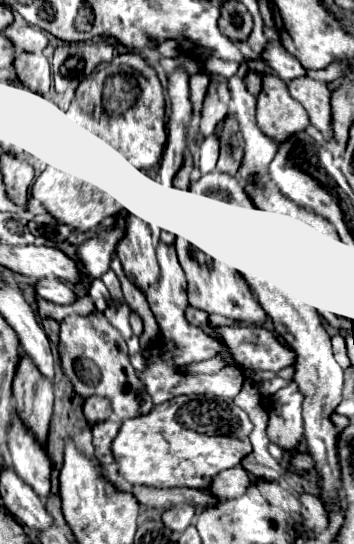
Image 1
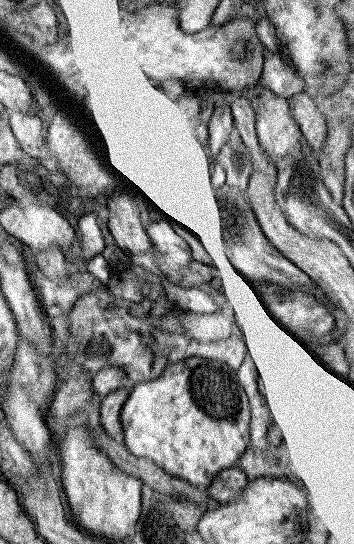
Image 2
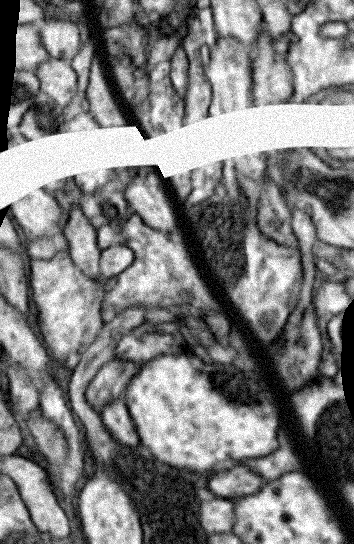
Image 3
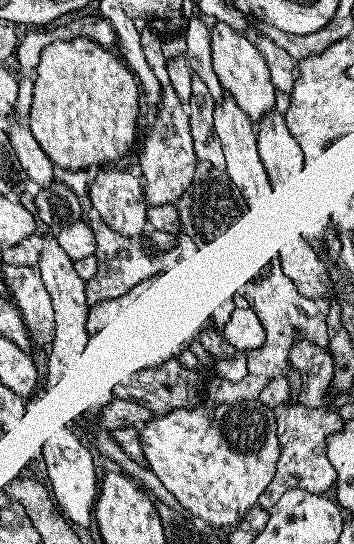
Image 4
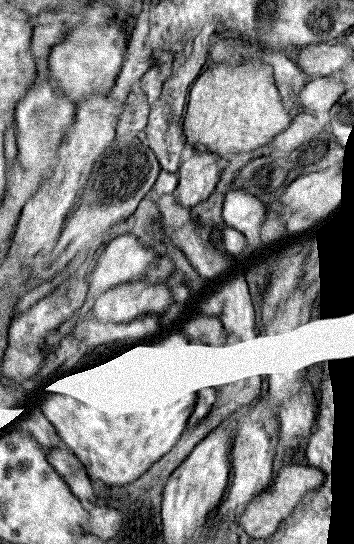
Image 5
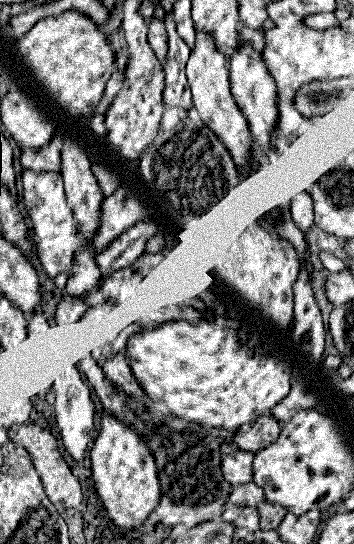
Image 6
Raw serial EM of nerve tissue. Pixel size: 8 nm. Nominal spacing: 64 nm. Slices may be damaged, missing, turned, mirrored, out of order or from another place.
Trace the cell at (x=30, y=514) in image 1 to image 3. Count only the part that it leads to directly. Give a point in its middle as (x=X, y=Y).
(x=26, y=396)

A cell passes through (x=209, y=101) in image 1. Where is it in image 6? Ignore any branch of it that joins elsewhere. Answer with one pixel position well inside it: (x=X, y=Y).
(x=157, y=29)

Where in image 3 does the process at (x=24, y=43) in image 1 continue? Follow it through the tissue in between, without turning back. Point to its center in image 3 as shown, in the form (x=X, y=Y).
(x=63, y=40)

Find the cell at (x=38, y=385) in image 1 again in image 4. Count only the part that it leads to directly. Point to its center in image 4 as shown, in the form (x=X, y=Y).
(x=3, y=316)

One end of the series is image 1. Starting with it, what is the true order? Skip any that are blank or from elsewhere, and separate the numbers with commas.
1, 2, 5, 4, 6, 3

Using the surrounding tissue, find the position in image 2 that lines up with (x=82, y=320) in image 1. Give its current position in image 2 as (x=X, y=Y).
(x=89, y=300)

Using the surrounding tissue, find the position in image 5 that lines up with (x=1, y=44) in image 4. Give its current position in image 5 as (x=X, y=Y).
(x=310, y=64)

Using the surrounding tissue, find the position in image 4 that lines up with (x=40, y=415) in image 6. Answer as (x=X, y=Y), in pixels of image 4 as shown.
(x=32, y=469)

